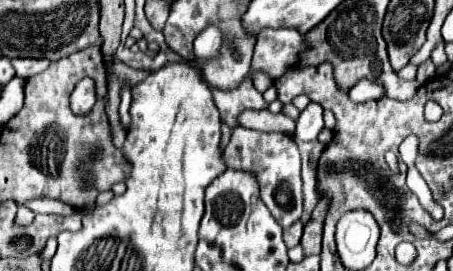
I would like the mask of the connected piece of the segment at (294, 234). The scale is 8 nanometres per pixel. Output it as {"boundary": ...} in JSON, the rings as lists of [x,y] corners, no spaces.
{"boundary":[[[296,221],[292,227],[288,227],[284,231],[284,243],[288,247],[294,247],[300,243],[300,237],[302,237],[302,221]]]}

